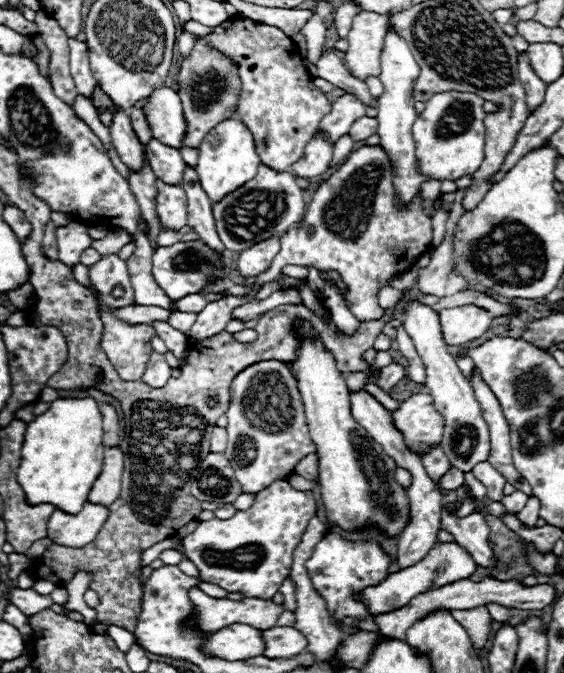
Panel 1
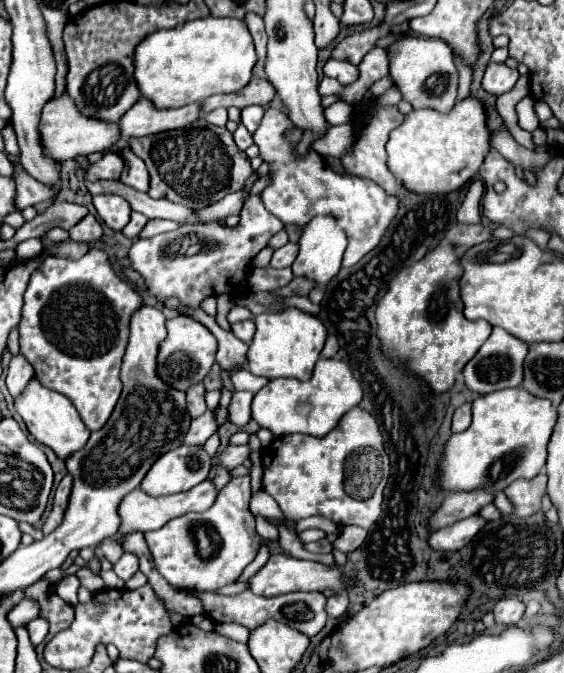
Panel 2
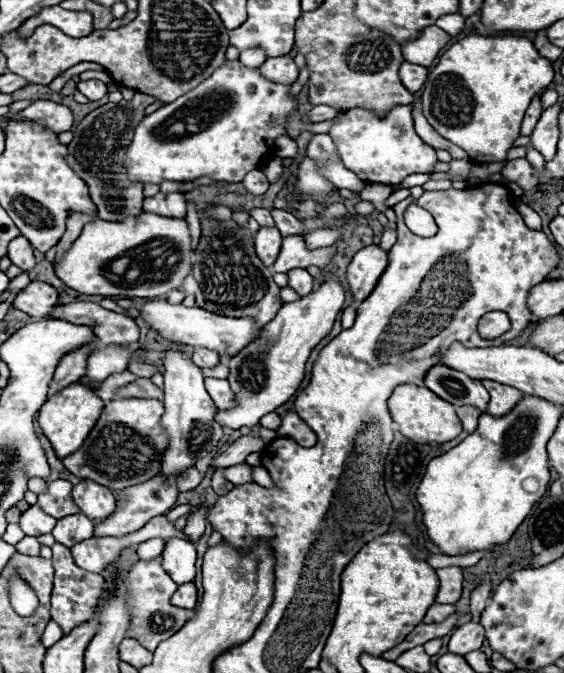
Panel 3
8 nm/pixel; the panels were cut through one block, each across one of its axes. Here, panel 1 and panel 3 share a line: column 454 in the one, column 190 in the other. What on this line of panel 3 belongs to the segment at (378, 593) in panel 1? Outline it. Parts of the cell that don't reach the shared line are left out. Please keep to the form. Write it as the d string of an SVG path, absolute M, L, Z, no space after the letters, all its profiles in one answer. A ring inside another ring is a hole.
M166 538L162 550L162 566L176 584L192 582L196 576L196 550L194 544L182 538Z

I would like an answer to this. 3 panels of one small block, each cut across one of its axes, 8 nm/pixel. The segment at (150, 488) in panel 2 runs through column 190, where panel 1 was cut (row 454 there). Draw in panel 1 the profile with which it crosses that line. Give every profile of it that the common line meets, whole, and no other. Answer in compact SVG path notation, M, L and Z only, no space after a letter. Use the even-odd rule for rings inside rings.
M410 300L406 304L406 320L404 330L412 338L416 352L420 354L424 366L426 366L426 386L430 388L430 394L434 398L436 410L444 416L444 436L442 436L442 450L448 456L450 464L462 472L470 472L478 462L484 462L490 452L490 440L488 440L488 426L482 418L480 404L474 398L474 390L468 384L468 380L462 376L462 372L456 366L454 356L448 352L448 346L444 344L438 312L422 304L420 300Z

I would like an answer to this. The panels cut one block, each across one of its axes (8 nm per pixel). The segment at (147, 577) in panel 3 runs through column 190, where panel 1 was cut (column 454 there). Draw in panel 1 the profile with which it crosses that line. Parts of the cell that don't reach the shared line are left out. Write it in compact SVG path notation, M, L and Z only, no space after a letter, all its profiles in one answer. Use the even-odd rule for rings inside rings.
M478 606L472 610L452 610L452 616L466 628L470 634L470 640L476 648L480 648L490 638L490 614L486 606Z

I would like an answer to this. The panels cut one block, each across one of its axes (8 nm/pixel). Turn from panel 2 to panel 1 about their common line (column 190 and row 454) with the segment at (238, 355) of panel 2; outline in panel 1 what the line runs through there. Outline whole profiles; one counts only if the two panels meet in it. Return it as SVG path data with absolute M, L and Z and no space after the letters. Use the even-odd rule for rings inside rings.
M308 454L304 456L298 464L296 464L296 474L306 478L306 480L316 480L318 478L318 456L316 454Z

